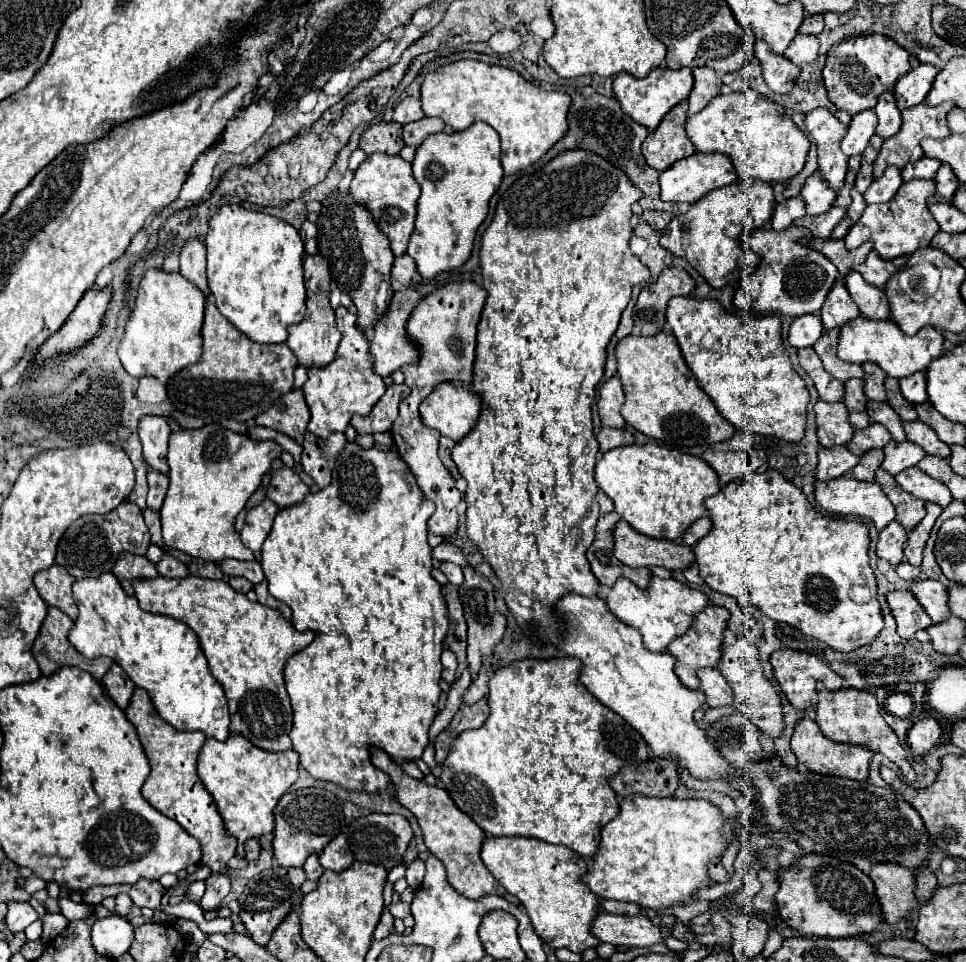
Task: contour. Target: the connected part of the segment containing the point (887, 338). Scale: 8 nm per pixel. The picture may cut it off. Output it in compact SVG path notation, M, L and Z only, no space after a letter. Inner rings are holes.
M856 317L854 321L848 321L842 325L840 341L838 341L838 357L848 363L876 363L886 371L888 377L908 377L916 371L924 371L940 353L942 353L944 337L936 329L920 329L916 335L906 335L898 329L898 325L890 319L874 321L866 317Z

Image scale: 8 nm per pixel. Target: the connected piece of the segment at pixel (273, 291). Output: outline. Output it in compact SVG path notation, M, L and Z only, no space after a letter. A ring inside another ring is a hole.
M224 205L208 221L204 243L208 249L208 289L216 297L218 311L254 343L284 343L288 339L288 327L300 323L306 313L306 289L302 273L304 241L300 239L298 231L272 215L248 211L236 205Z

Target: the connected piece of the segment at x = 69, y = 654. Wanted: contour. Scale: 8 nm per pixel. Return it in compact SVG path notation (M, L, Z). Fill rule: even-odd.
M48 607L48 615L32 647L34 659L38 661L42 675L50 675L64 665L74 665L90 673L96 681L100 681L104 673L110 669L112 661L108 657L98 659L82 657L68 641L68 631L72 629L72 625L74 621L66 613L62 613L56 607Z

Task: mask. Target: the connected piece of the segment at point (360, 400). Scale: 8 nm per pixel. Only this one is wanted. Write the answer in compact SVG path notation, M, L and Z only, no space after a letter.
M338 307L336 323L338 331L342 333L342 341L336 349L336 359L326 367L308 369L308 381L302 387L310 409L308 431L312 431L320 439L326 439L330 433L344 431L354 413L368 415L386 389L382 377L370 373L370 357L366 357L368 339L364 331L356 327L356 315L346 307Z

